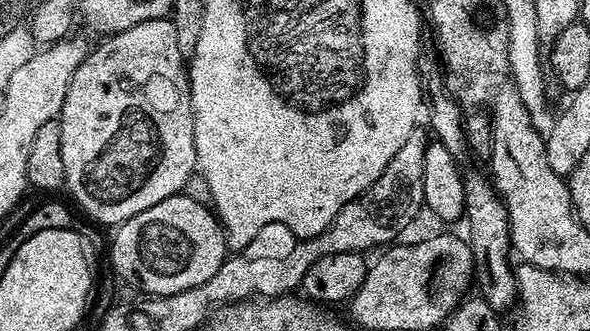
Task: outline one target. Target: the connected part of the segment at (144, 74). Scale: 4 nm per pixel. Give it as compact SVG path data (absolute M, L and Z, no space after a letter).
M161 17L148 23L136 23L136 27L128 27L128 31L107 36L99 49L91 48L85 59L76 67L72 79L68 83L68 91L64 95L64 107L57 118L60 127L60 155L64 155L65 188L74 196L73 204L83 209L90 217L95 217L102 225L117 227L122 222L140 215L140 211L148 211L148 207L156 207L169 197L177 197L183 192L185 184L196 173L196 139L194 138L194 112L190 102L190 78L188 65L180 55L180 43L176 43L176 27L173 20Z

